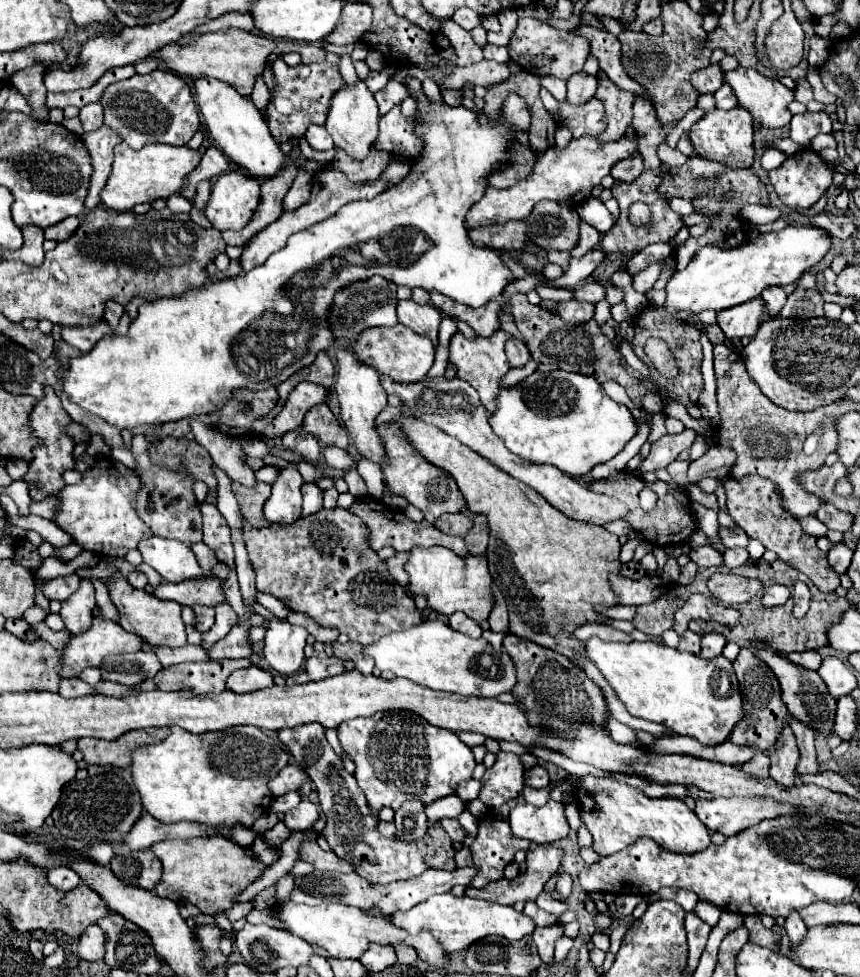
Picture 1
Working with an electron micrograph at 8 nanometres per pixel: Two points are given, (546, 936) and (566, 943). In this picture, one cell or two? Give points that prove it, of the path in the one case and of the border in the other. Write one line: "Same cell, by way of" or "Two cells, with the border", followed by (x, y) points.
Two cells, with the border (554, 962), (553, 960), (556, 941), (564, 934)

